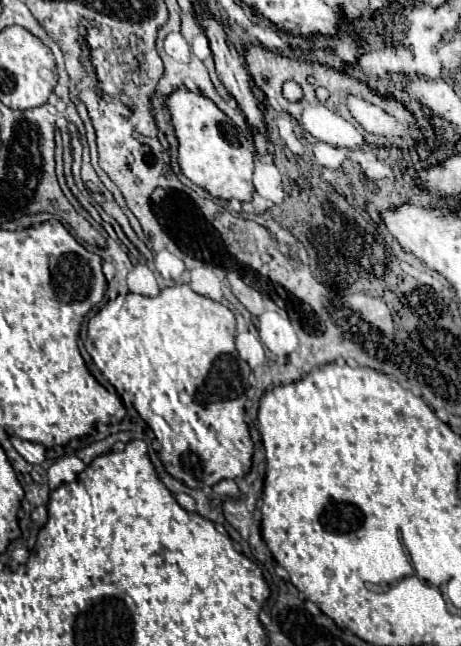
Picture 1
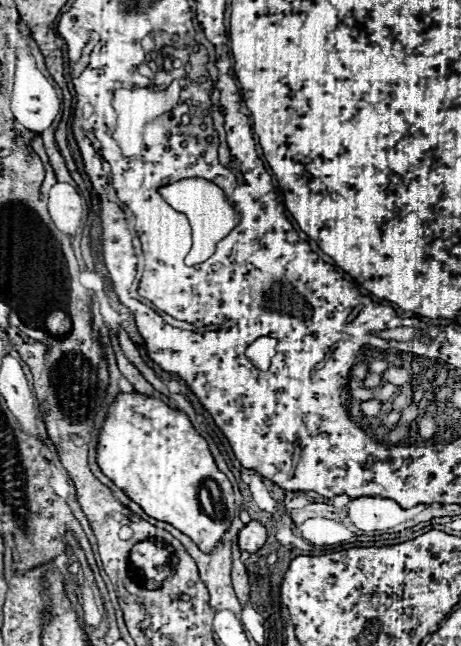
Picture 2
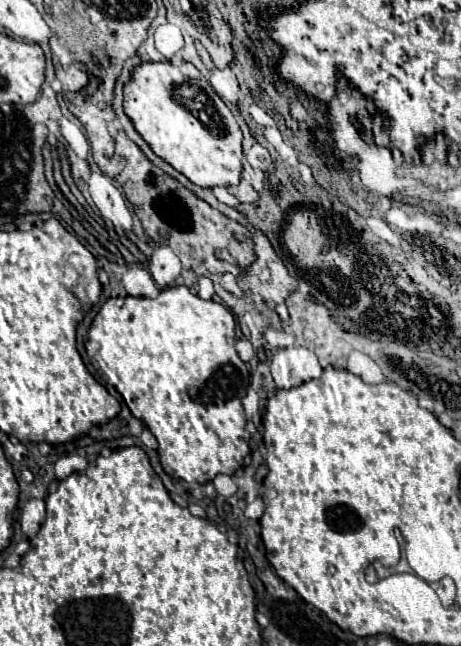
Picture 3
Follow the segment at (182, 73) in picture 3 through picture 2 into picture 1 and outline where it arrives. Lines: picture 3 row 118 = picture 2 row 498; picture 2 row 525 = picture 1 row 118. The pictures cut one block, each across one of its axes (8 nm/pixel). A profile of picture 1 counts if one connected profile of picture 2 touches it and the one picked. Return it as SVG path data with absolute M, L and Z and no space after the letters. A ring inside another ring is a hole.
M176 88L166 98L166 106L172 116L174 134L178 138L178 164L184 176L196 186L204 188L210 196L250 202L254 192L254 144L204 94L196 94L188 88Z

